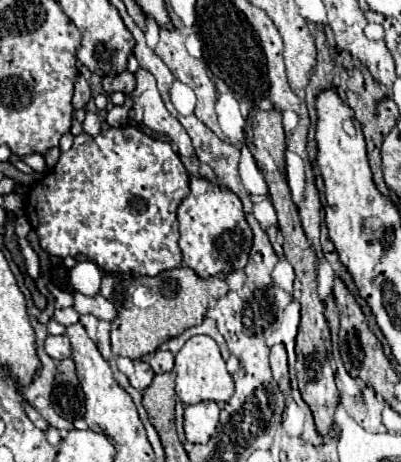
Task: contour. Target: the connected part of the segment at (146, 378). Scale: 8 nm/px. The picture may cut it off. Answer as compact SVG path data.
M135 361L135 373L129 377L129 381L131 381L131 385L133 385L135 389L143 391L143 389L147 389L147 387L151 385L153 377L155 377L155 373L153 373L153 369L151 369L149 363L145 363L145 361Z

